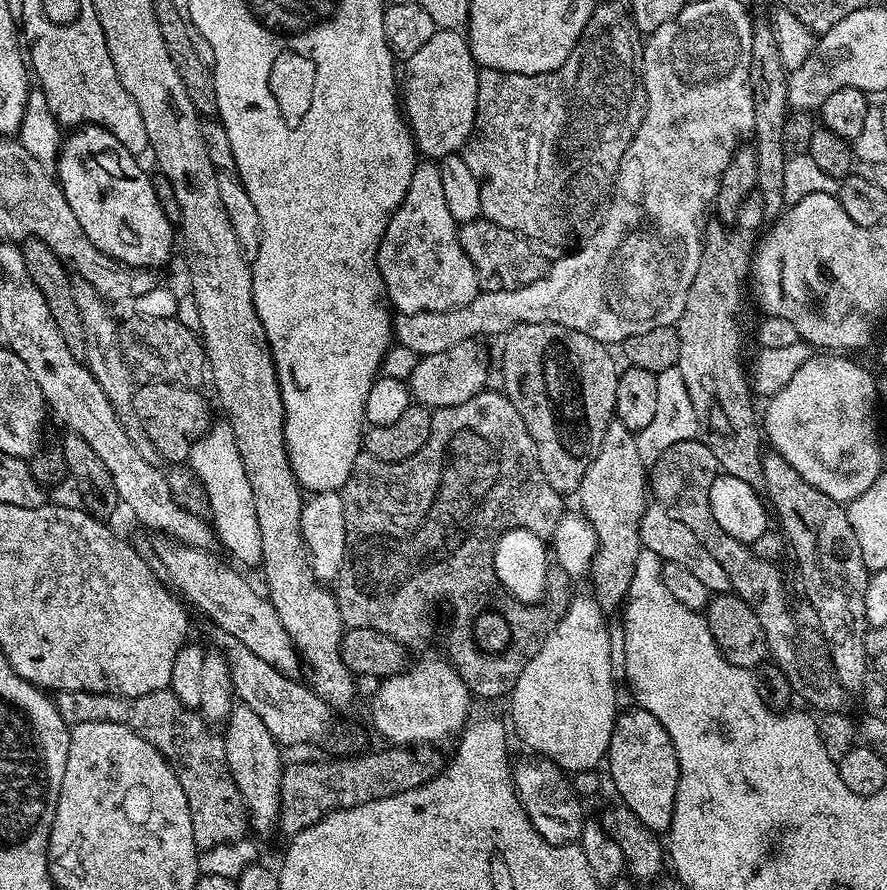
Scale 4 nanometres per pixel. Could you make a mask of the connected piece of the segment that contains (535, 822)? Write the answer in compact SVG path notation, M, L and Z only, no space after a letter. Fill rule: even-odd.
M532 759L536 760L524 760L515 765L512 783L516 785L516 792L534 830L538 830L543 840L551 845L577 843L586 823L581 797L572 789L569 777L552 760Z

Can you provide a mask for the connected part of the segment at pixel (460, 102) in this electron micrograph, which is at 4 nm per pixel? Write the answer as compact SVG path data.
M438 30L415 52L414 58L407 60L406 68L408 77L405 80L403 77L402 80L402 108L406 113L408 126L412 129L417 153L436 162L441 161L444 156L459 153L478 124L478 65L472 57L465 33L460 30Z

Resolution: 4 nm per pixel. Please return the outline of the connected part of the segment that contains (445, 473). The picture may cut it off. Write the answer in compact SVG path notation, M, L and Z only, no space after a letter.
M492 391L479 392L466 402L458 402L458 406L435 409L432 412L432 429L426 446L422 446L418 454L402 462L382 462L363 450L358 458L354 458L350 478L346 478L342 489L346 514L346 558L340 571L340 579L334 584L338 610L342 614L345 629L373 628L382 630L382 634L390 634L390 638L409 646L424 643L436 630L436 620L431 612L444 604L440 599L440 556L448 556L448 552L452 552L452 536L476 536L476 532L472 532L472 524L480 524L480 516L476 516L476 512L496 512L496 516L500 516L496 524L511 524L513 528L528 529L545 540L556 532L556 524L566 512L563 502L565 499L554 490L554 486L550 486L550 482L546 482L546 474L542 474L542 466L538 462L536 443L534 438L530 438L530 430L526 430L526 422L522 422L522 414L514 410L514 402L510 402L503 391Z

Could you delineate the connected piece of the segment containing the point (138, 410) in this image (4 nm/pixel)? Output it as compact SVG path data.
M158 382L157 384L140 384L134 394L131 415L140 423L140 428L150 438L156 448L157 457L169 460L172 466L180 464L192 455L192 448L212 427L214 417L204 401L203 391L195 388L183 388L177 384Z

